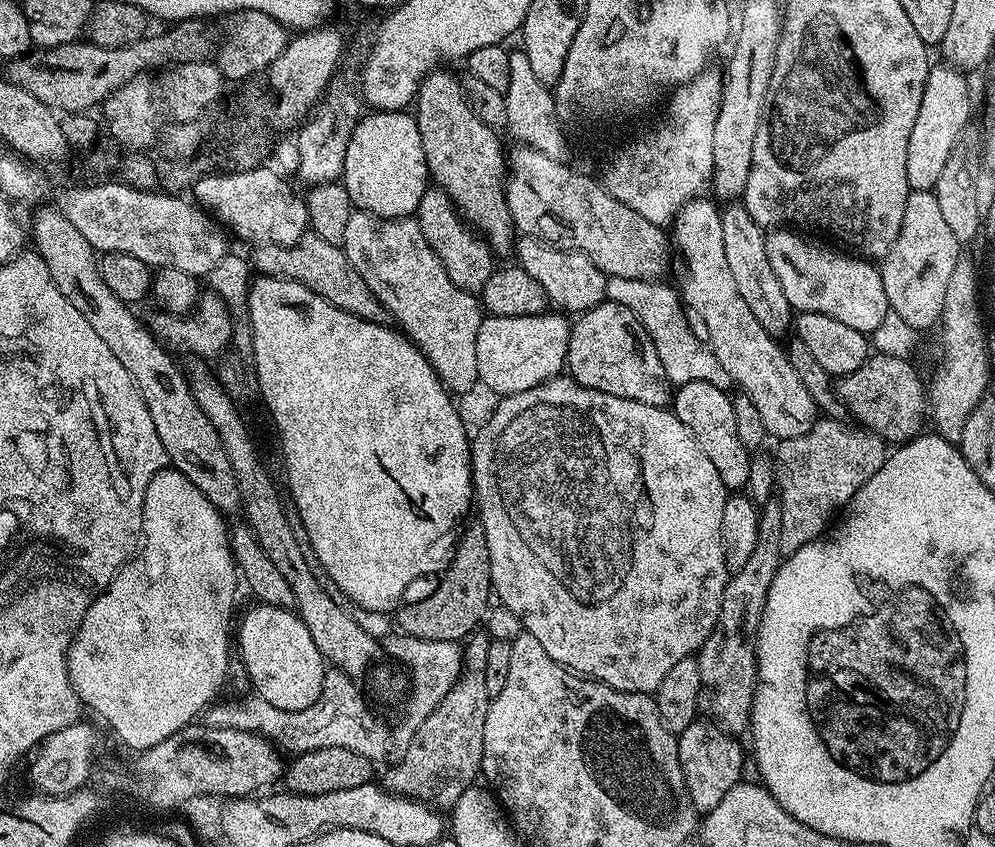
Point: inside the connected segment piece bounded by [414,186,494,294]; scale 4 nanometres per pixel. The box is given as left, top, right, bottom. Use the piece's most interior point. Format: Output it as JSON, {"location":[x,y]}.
{"location":[467,256]}

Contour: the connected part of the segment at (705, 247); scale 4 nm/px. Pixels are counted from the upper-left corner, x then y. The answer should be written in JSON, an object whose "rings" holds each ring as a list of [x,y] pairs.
{"rings":[[[704,199],[686,202],[670,224],[671,243],[672,240],[676,243],[677,254],[688,263],[678,283],[683,303],[694,316],[696,311],[697,318],[704,323],[708,331],[706,343],[718,362],[722,362],[726,374],[730,374],[733,385],[739,388],[740,384],[739,391],[758,406],[762,426],[766,426],[769,437],[792,440],[795,436],[805,436],[818,419],[816,403],[802,378],[794,374],[787,351],[776,345],[777,337],[754,318],[750,306],[746,306],[746,298],[738,294],[730,266],[726,266],[726,250],[722,250],[721,209]]]}

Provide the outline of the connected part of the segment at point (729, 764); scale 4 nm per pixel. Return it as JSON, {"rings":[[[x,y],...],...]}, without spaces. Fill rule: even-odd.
{"rings":[[[697,718],[690,726],[686,726],[686,730],[678,733],[676,742],[678,758],[682,766],[686,790],[697,813],[712,812],[714,806],[718,806],[718,802],[722,802],[722,798],[726,798],[726,794],[730,794],[730,790],[734,790],[734,786],[741,783],[744,752],[736,740],[739,739],[733,733],[724,731],[719,724],[704,718]]]}

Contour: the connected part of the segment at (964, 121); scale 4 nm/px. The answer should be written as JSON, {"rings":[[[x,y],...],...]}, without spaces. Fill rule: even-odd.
{"rings":[[[947,63],[929,67],[922,106],[918,106],[918,119],[910,130],[910,146],[906,150],[906,178],[913,192],[933,191],[946,160],[957,147],[956,135],[968,124],[972,112],[972,96],[968,93],[968,80],[961,69]]]}

